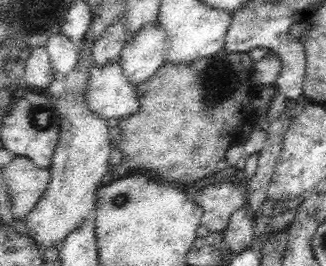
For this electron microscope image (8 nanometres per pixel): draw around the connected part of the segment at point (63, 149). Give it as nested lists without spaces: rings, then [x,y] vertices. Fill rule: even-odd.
[[[86,40],[77,45],[79,63],[67,75],[58,75],[48,86],[50,102],[60,115],[59,139],[50,165],[50,182],[36,206],[19,225],[40,248],[60,247],[61,242],[87,218],[94,216],[96,194],[108,172],[112,140],[104,118],[92,113],[86,103],[86,86],[92,62],[93,43]]]

